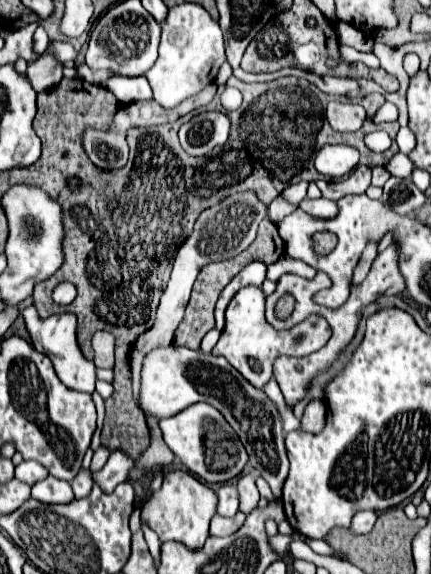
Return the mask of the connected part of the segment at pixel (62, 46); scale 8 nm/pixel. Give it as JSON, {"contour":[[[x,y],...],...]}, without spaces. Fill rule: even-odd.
{"contour":[[[50,40],[48,49],[51,50],[53,55],[63,63],[74,61],[78,55],[78,52],[74,47],[66,42]]]}

